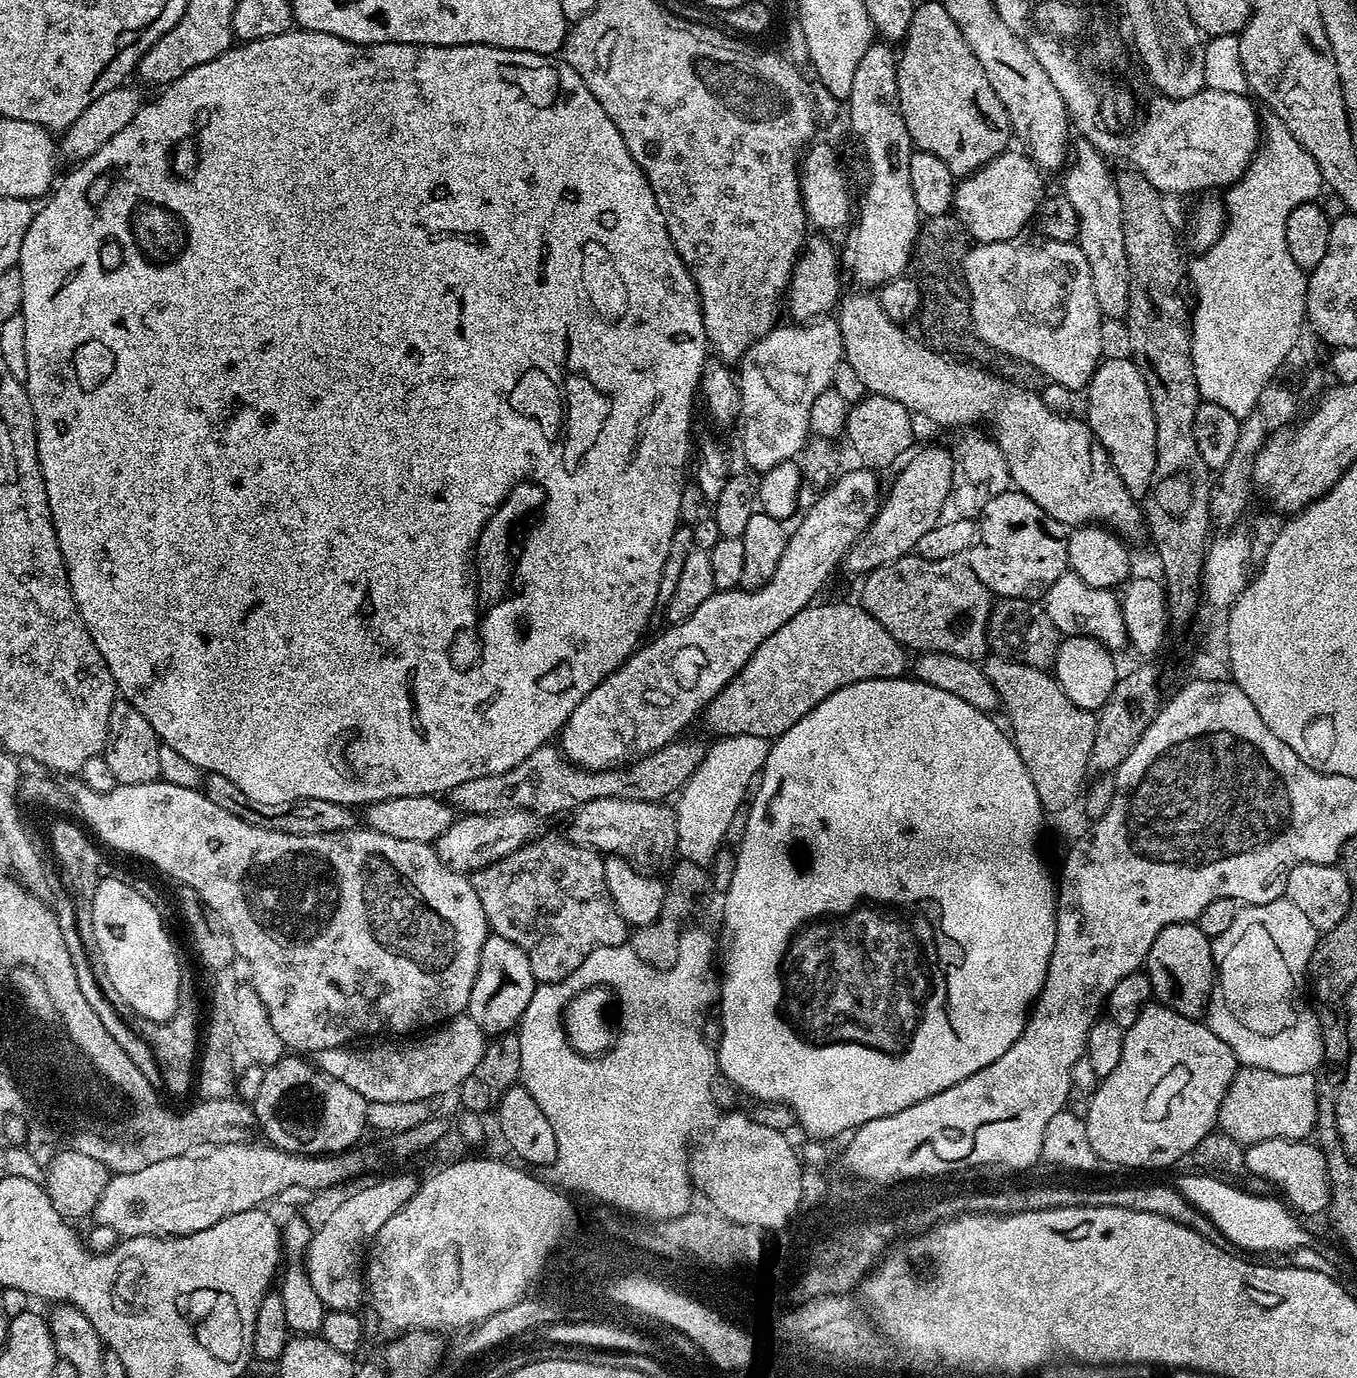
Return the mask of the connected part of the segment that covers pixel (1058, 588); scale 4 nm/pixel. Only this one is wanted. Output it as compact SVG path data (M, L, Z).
M1069 570L1063 572L1058 582L1054 582L1054 586L1050 586L1050 590L1044 593L1042 603L1050 614L1050 622L1054 622L1054 626L1064 636L1089 636L1113 650L1119 650L1128 644L1126 622L1120 609L1120 596L1113 589L1086 586L1082 578Z

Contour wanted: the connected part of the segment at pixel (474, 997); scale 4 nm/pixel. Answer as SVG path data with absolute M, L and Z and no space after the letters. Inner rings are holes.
M489 934L482 946L478 962L478 974L470 990L467 1015L484 1031L485 1037L495 1038L511 1033L524 1016L530 998L536 992L538 981L530 970L530 958L514 946L514 942L495 934Z

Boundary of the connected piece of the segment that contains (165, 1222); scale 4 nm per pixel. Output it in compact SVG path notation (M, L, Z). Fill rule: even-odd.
M252 1143L213 1144L178 1158L166 1158L166 1162L154 1162L154 1166L137 1172L113 1175L98 1202L94 1220L113 1228L120 1238L189 1236L230 1214L261 1207L265 1200L290 1188L319 1192L345 1183L343 1155L294 1155L269 1144Z

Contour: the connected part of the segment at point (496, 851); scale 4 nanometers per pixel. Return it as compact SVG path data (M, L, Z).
M499 812L498 814L460 814L434 842L438 858L450 870L471 874L514 854L537 835L537 817L531 812Z

